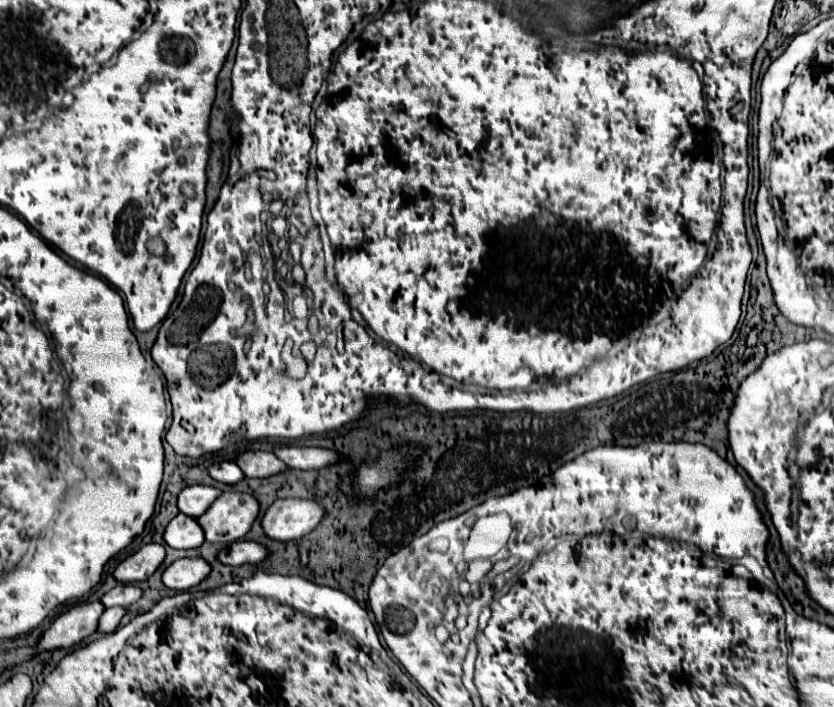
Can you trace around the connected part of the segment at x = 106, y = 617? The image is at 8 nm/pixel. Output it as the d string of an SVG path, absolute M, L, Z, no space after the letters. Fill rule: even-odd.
M120 606L120 608L108 608L108 610L102 614L102 618L100 618L98 630L100 630L100 632L114 632L114 630L118 628L120 620L124 618L124 614L128 614L128 608L124 608L124 606Z

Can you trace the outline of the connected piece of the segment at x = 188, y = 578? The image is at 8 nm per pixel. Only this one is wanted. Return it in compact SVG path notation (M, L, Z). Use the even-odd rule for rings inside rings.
M180 558L164 570L162 582L174 590L188 590L198 586L210 570L212 568L204 558Z

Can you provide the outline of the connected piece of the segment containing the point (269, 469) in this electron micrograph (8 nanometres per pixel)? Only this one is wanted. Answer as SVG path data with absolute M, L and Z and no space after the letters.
M244 452L236 458L236 464L248 478L270 478L288 470L288 466L276 458L274 452Z

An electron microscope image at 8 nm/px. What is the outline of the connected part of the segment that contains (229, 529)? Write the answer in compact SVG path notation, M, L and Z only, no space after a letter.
M224 492L200 518L206 542L230 544L250 532L260 514L260 502L246 492Z

